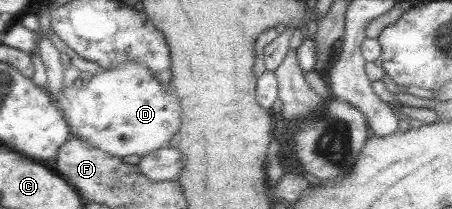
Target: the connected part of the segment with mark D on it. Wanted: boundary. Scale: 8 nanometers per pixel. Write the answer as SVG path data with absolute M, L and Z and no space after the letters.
M126 62L126 66L90 75L87 82L63 86L54 102L72 138L98 147L98 150L116 158L132 154L140 158L158 148L168 147L172 135L180 127L180 100L172 94L164 92L146 68Z

